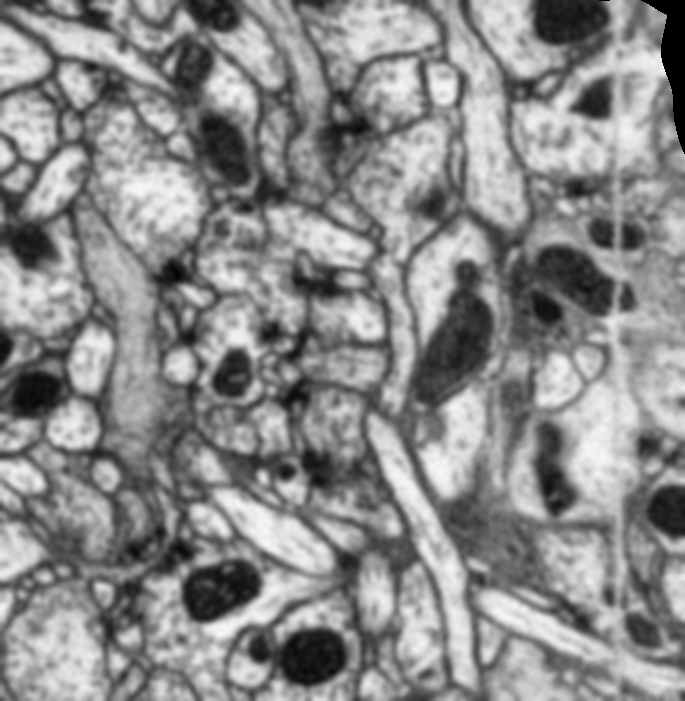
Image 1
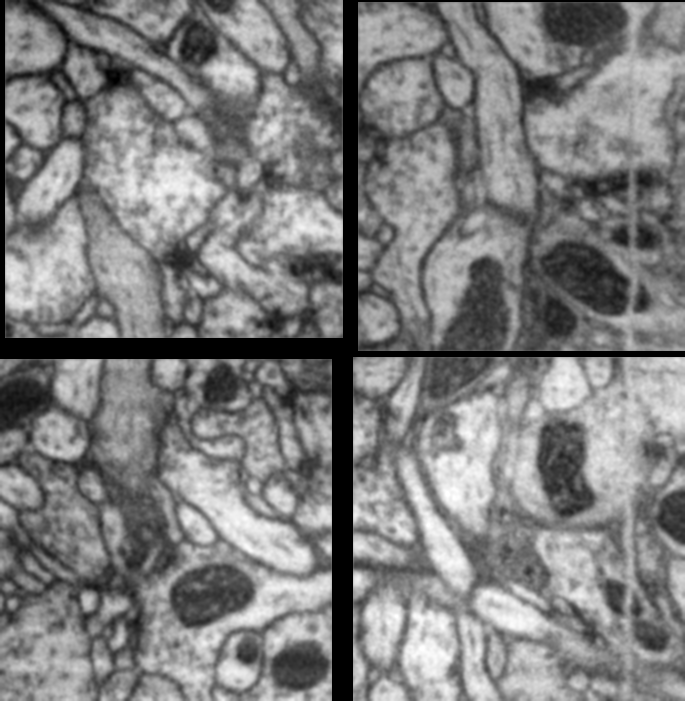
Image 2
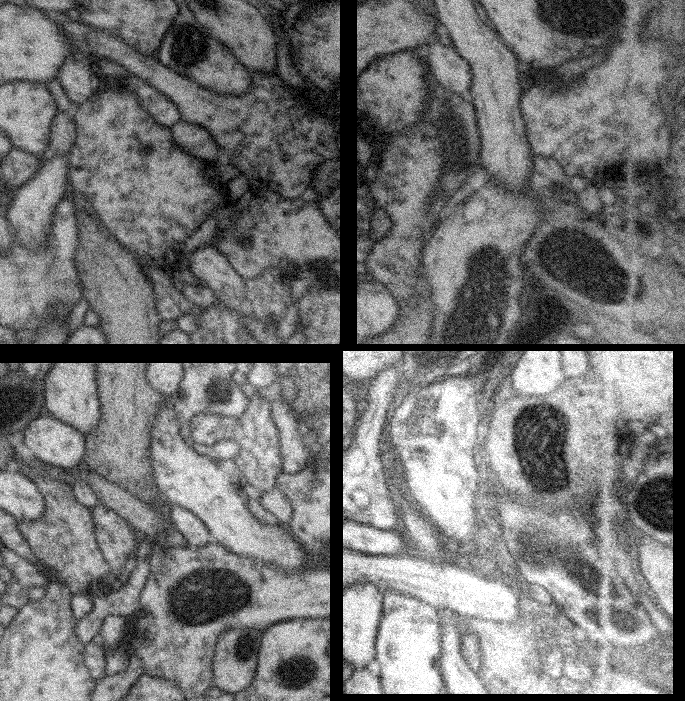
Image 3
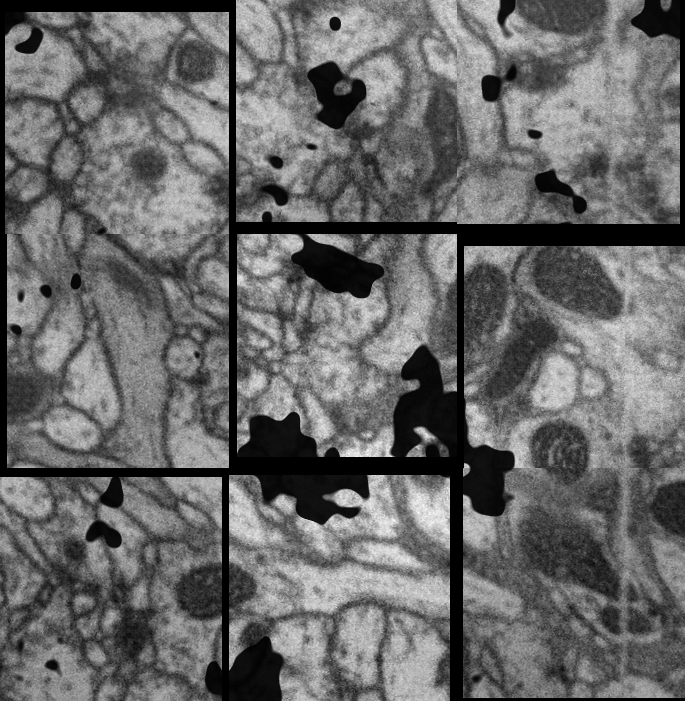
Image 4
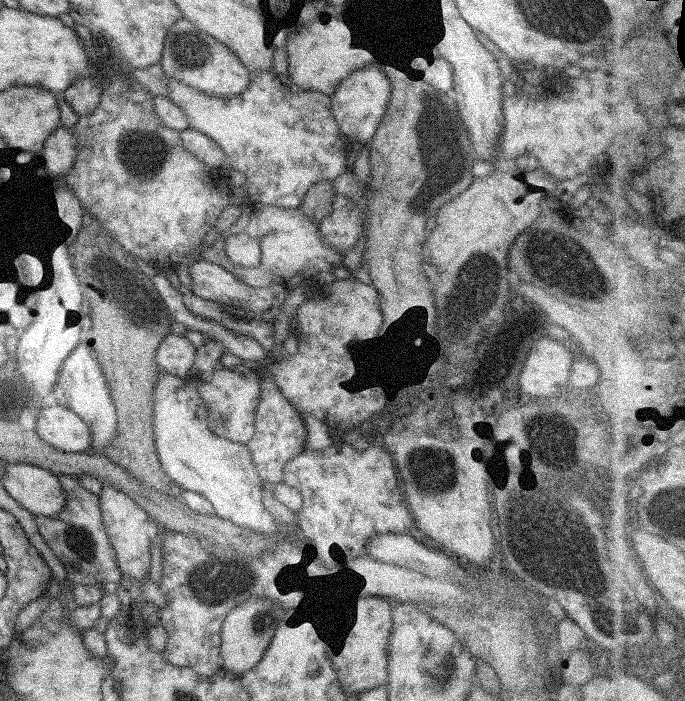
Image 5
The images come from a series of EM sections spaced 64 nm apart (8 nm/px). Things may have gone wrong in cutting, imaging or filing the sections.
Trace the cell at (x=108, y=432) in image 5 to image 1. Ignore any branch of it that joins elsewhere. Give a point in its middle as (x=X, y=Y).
(x=89, y=361)

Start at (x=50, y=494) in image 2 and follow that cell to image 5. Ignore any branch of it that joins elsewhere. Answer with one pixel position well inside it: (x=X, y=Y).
(x=77, y=536)

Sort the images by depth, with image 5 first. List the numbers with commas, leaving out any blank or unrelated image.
5, 4, 3, 2, 1

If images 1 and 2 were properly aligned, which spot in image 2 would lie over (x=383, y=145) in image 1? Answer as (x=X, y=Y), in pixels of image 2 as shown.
(x=398, y=146)

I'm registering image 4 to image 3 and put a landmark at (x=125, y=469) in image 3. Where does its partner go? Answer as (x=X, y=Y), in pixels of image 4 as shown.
(x=144, y=457)

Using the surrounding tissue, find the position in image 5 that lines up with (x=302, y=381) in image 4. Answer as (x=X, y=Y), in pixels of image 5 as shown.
(x=294, y=391)

